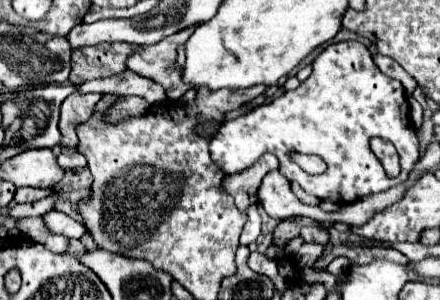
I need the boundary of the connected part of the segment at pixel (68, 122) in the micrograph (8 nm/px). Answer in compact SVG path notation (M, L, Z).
M73 92L71 96L65 98L61 104L61 120L59 120L59 130L63 134L61 146L67 150L77 150L79 138L75 128L81 122L87 122L95 110L95 104L101 100L101 94L79 94Z

